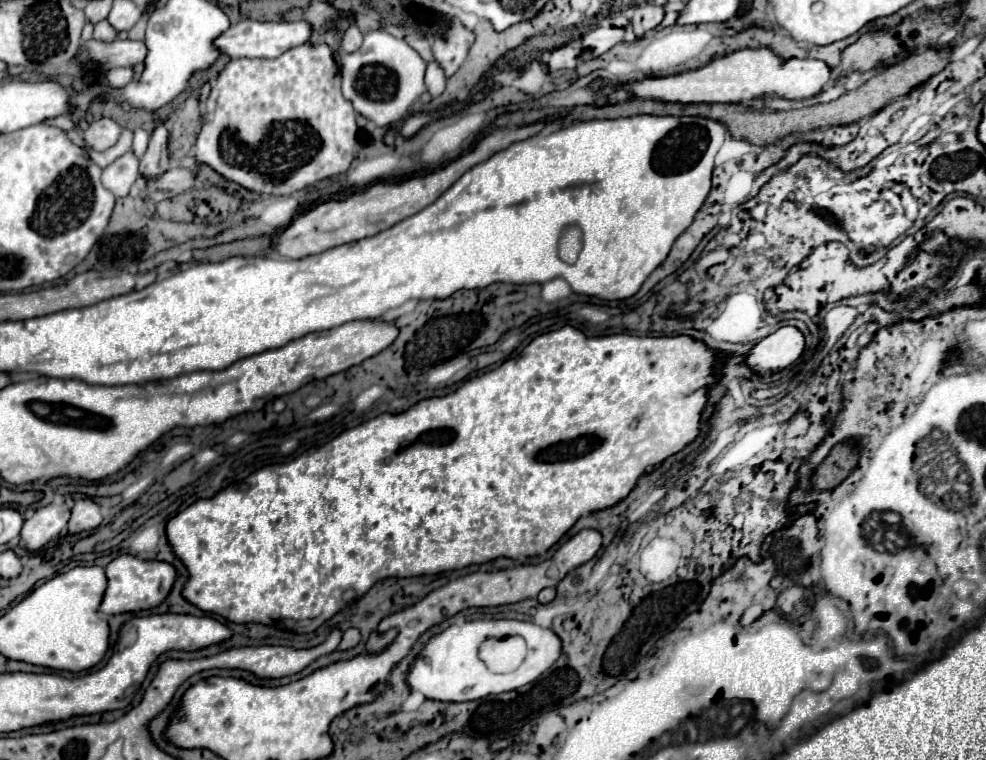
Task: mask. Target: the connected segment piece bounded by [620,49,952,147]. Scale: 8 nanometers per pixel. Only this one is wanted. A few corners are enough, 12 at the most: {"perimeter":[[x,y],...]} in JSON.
{"perimeter":[[920,49],[828,105],[754,111],[736,103],[620,103],[632,115],[720,121],[766,147],[790,133],[850,125],[906,97],[948,65]]}

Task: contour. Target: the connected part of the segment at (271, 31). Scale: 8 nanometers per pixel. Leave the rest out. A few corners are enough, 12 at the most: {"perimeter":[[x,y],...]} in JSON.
{"perimeter":[[308,21],[232,25],[224,55],[276,59],[312,37]]}

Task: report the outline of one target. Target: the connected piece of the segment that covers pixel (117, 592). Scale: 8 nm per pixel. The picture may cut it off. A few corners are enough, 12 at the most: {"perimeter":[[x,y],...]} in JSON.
{"perimeter":[[120,555],[106,567],[100,611],[158,607],[176,567]]}

